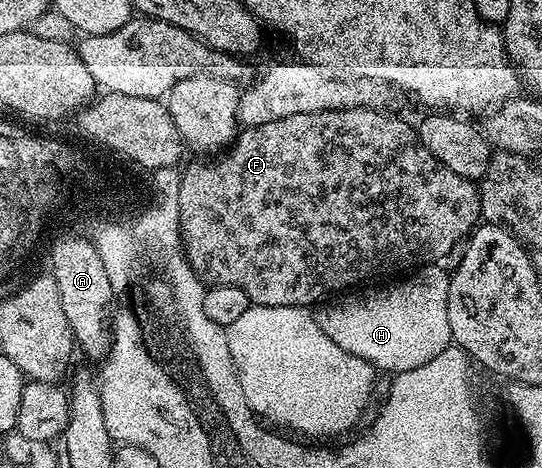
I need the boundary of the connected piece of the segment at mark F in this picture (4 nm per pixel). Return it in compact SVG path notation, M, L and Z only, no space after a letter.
M374 107L372 109L332 109L331 111L311 111L307 115L287 115L287 119L275 119L275 123L263 123L262 125L251 125L242 128L232 145L212 159L193 159L197 161L191 162L186 167L185 174L181 177L182 187L189 190L186 191L185 198L183 196L180 198L179 204L181 206L181 239L183 248L186 257L189 258L189 265L197 273L197 276L210 286L230 285L231 287L239 287L239 291L246 293L249 296L250 302L255 305L266 305L267 307L313 307L309 305L323 300L328 293L337 293L340 289L352 290L352 285L357 285L360 281L369 281L372 277L383 276L384 273L401 273L399 275L405 275L410 271L420 269L421 266L444 262L444 257L457 244L458 248L479 224L481 195L478 186L474 182L468 181L463 175L455 175L455 171L451 171L451 167L443 167L443 163L439 163L439 159L435 159L435 155L431 155L431 151L427 151L427 147L423 147L417 130L412 124L409 126L403 118L392 117L389 113L380 113L381 111L380 108Z

